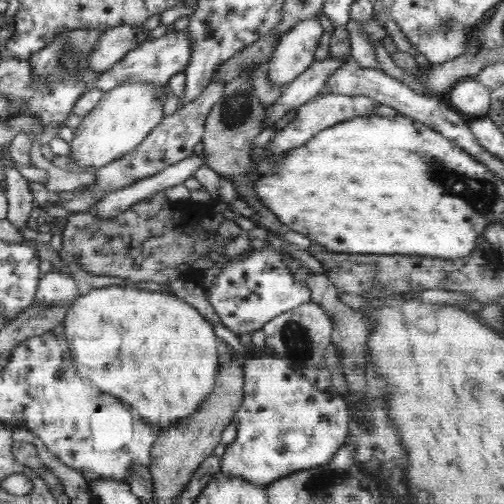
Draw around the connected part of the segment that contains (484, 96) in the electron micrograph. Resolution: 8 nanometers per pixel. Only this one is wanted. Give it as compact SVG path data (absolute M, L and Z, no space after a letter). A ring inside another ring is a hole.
M475 77L461 79L450 89L450 104L456 106L458 112L468 114L470 118L487 116L491 89Z

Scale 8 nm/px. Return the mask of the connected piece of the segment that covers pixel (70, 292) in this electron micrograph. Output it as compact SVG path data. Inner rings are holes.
M51 270L41 275L34 303L36 305L68 304L80 296L76 282L70 275L58 270Z

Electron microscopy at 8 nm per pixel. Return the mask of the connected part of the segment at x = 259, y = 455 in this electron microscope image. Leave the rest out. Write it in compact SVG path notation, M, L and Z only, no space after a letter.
M255 353L252 360L243 364L243 369L244 401L232 420L238 435L234 442L227 445L227 450L221 457L221 472L228 475L228 478L244 479L244 482L267 488L278 477L330 462L332 456L336 456L336 452L344 447L349 429L347 405L342 396L314 387L304 375L297 373L287 361L277 356L256 358Z

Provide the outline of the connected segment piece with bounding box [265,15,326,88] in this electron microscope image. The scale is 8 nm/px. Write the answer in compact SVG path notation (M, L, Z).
M318 15L296 23L277 41L273 56L266 62L268 79L274 87L290 84L315 61L316 50L324 38Z

